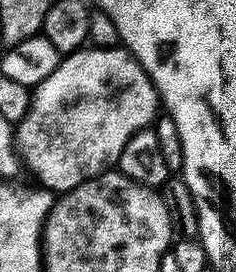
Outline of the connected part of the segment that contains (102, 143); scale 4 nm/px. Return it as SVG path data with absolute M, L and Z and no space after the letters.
M83 48L67 53L56 72L33 87L30 111L16 126L16 150L25 169L27 166L45 189L65 192L113 167L124 152L124 144L132 140L137 130L147 129L155 121L157 110L160 110L158 90L129 52L122 48Z

